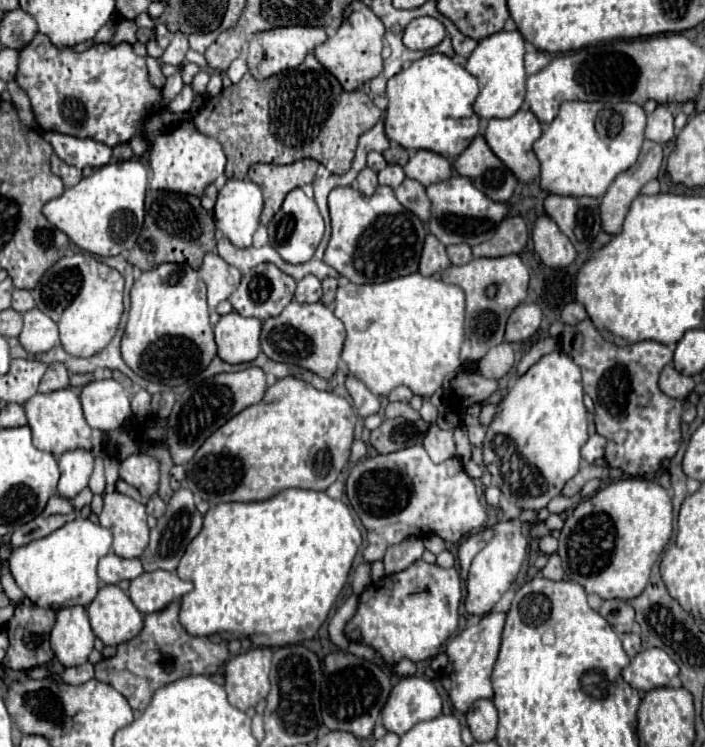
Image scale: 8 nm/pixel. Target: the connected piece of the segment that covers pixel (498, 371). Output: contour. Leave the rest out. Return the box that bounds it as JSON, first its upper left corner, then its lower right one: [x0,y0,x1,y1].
[479,343,515,379]

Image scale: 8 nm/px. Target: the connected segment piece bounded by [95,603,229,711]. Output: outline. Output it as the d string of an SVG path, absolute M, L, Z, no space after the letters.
M169 603L163 611L145 615L143 631L117 647L117 655L95 665L95 677L109 683L129 699L135 711L145 711L153 693L187 675L215 675L229 659L227 641L213 643L209 637L193 637L179 623L179 603Z

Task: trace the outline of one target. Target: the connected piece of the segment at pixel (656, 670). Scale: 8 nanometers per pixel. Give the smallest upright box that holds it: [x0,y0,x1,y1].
[623,647,677,693]

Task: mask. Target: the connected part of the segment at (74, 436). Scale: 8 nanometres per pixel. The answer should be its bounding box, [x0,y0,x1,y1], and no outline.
[25,389,97,457]

